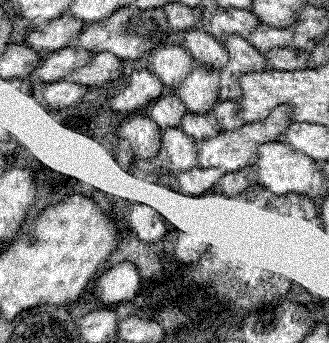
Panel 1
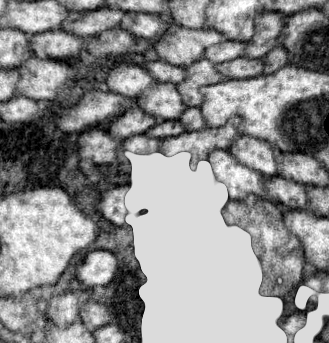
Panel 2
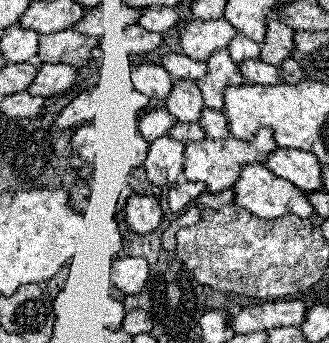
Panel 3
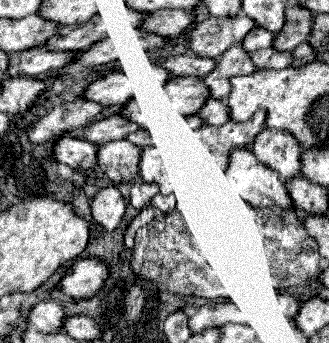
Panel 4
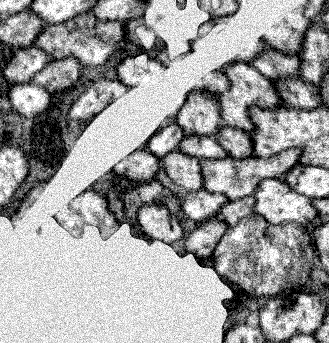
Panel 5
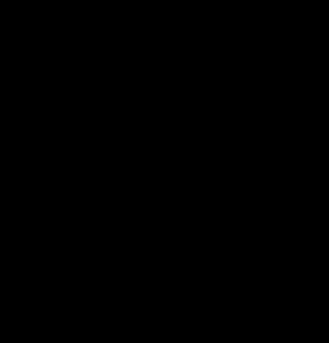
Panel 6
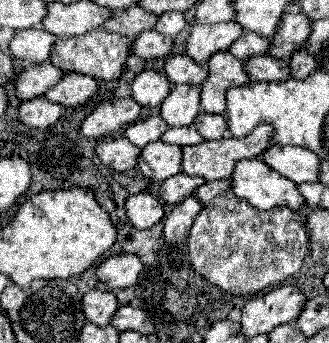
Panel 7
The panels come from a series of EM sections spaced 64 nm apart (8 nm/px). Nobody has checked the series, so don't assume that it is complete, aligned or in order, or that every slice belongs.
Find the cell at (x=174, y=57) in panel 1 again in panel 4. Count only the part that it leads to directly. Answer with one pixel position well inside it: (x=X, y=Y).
(x=115, y=88)

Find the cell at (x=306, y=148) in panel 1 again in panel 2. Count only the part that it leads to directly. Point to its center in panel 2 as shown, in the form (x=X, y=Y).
(x=255, y=154)

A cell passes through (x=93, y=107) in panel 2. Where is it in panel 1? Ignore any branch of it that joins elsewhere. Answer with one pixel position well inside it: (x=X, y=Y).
(x=144, y=87)

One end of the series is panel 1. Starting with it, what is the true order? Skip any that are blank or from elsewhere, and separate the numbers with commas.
1, 5, 7, 3, 4, 2

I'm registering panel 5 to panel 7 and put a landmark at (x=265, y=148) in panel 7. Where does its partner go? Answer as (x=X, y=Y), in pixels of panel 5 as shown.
(x=281, y=167)

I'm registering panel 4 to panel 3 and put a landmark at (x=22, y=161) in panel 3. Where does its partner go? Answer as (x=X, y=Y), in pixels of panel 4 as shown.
(x=25, y=175)

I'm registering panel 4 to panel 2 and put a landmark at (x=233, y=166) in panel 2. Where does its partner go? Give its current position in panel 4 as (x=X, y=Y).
(x=247, y=167)

